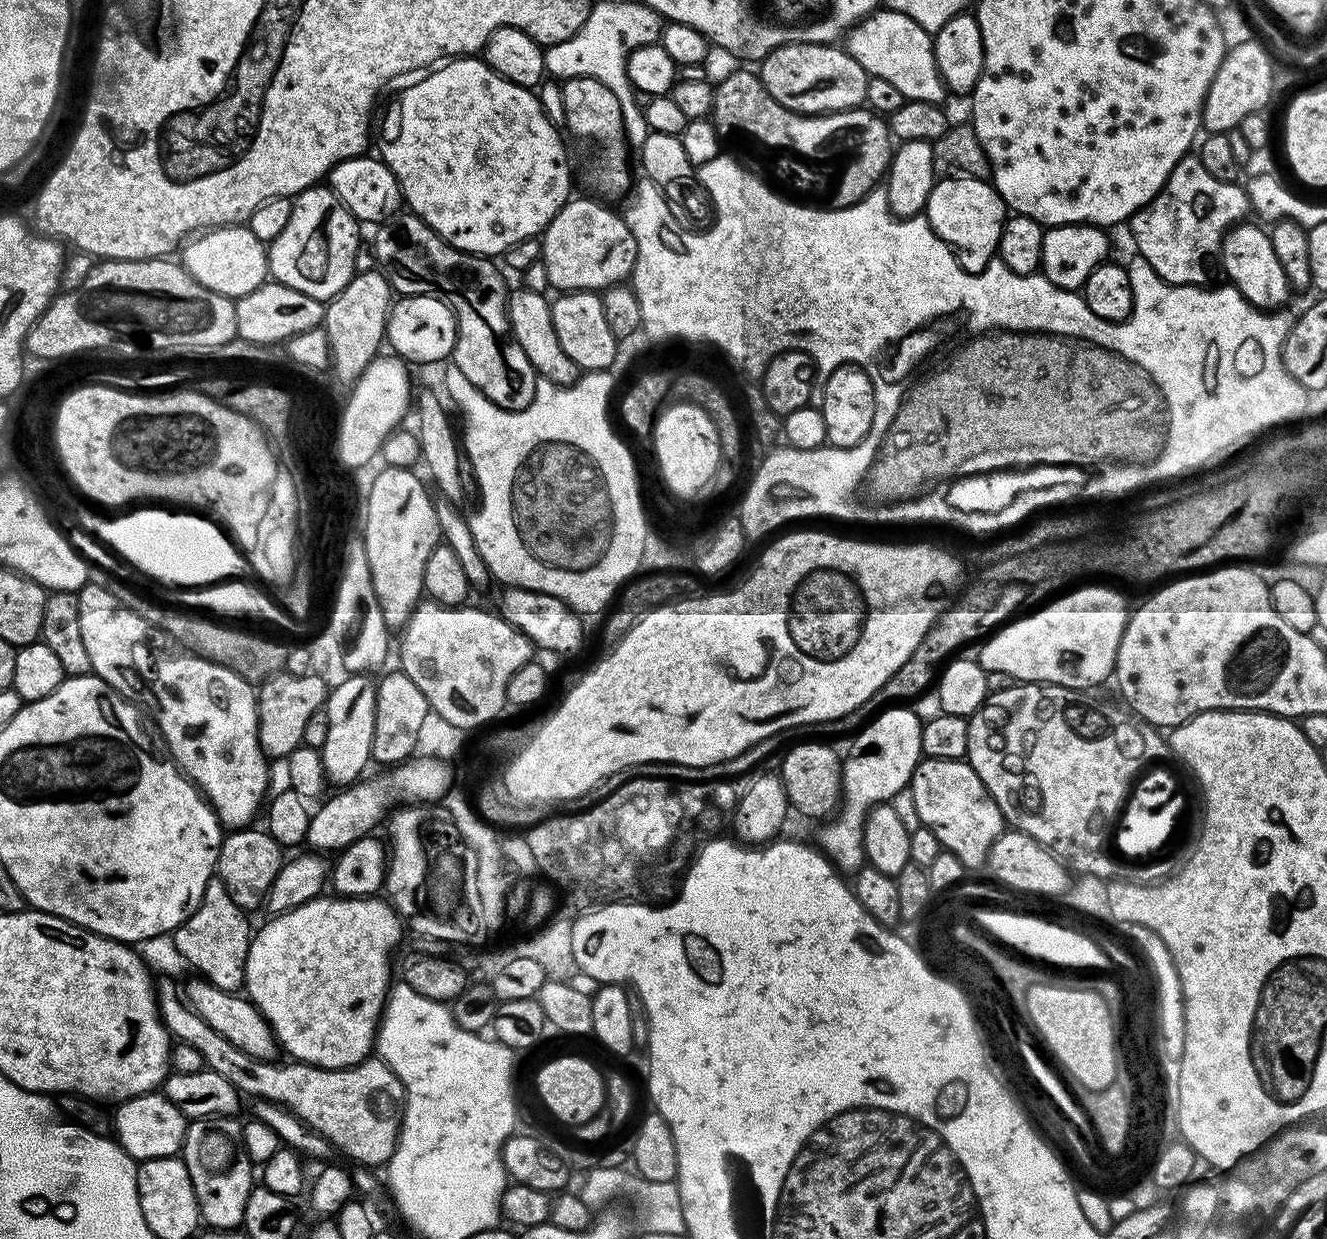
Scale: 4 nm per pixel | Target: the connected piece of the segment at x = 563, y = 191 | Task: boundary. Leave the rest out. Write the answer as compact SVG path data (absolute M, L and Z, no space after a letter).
M452 58L441 63L435 70L421 75L417 84L412 84L388 109L384 112L384 121L379 121L380 152L379 159L383 160L390 170L394 170L394 178L400 183L400 193L404 195L404 204L409 208L411 215L420 216L427 224L442 237L450 246L475 256L489 258L499 257L510 246L522 242L531 236L539 237L547 228L548 223L567 204L572 192L572 164L568 161L568 152L564 149L564 140L558 129L552 125L550 117L544 113L540 100L533 89L523 88L506 78L502 78L489 64L480 58Z

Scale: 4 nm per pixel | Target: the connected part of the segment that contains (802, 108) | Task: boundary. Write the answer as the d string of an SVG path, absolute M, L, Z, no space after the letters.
M787 44L775 48L759 61L758 75L764 89L782 106L809 116L860 108L865 103L870 79L847 50L830 44Z

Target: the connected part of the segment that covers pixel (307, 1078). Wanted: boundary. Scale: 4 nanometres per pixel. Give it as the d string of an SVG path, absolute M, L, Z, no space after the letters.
M179 999L163 1001L162 1019L169 1033L179 1043L194 1046L198 1054L202 1054L204 1068L214 1074L222 1074L226 1082L230 1082L237 1092L245 1097L254 1096L257 1101L268 1101L280 1105L288 1113L292 1113L301 1123L308 1126L316 1134L329 1141L338 1153L345 1152L357 1165L387 1165L394 1154L396 1142L400 1138L400 1117L404 1112L404 1083L397 1078L389 1064L379 1058L369 1058L353 1068L317 1068L314 1064L287 1062L280 1064L276 1060L259 1060L234 1046L234 1042L226 1042L210 1022L206 1022L192 1008L185 1006Z

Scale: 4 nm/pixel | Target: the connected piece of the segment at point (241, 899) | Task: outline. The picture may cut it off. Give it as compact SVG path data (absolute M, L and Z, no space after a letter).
M251 826L232 830L220 841L215 875L224 883L226 890L230 890L230 898L234 898L240 908L253 910L265 903L274 878L278 878L278 870L286 863L283 854L280 843L268 832L259 832Z

